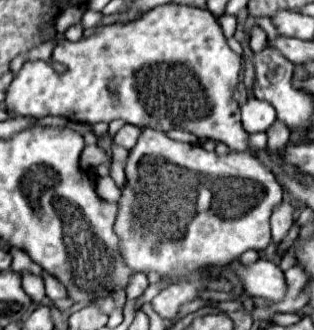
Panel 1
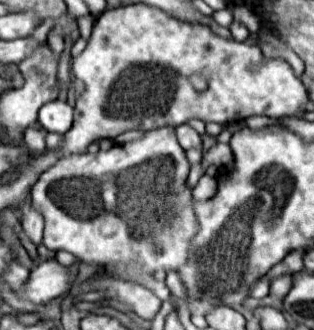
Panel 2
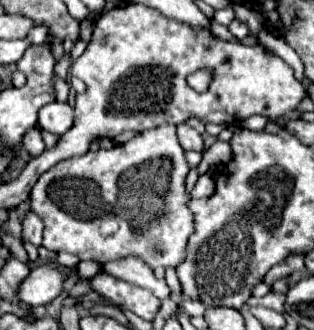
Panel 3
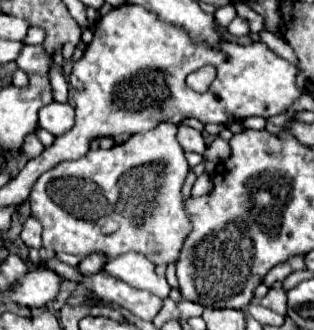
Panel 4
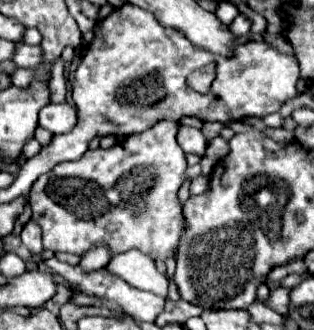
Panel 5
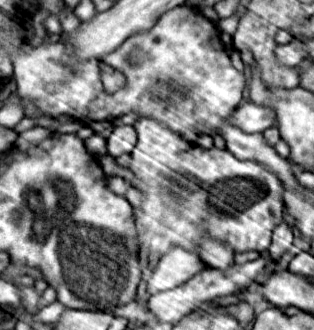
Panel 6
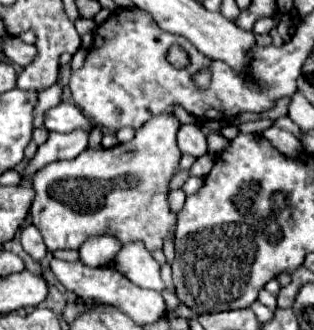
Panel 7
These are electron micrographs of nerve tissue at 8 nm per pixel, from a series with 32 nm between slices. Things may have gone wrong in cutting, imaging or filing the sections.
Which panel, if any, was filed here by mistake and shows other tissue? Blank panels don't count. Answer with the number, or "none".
none

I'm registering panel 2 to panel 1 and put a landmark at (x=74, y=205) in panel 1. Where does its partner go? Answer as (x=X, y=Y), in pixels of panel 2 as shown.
(x=239, y=205)

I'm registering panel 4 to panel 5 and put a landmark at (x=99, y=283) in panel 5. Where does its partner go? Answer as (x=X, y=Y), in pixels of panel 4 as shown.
(x=99, y=283)

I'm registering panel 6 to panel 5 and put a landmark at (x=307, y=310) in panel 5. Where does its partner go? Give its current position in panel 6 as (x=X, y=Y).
(x=6, y=310)

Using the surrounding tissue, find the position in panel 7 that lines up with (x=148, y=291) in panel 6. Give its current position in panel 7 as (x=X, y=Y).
(x=165, y=291)

